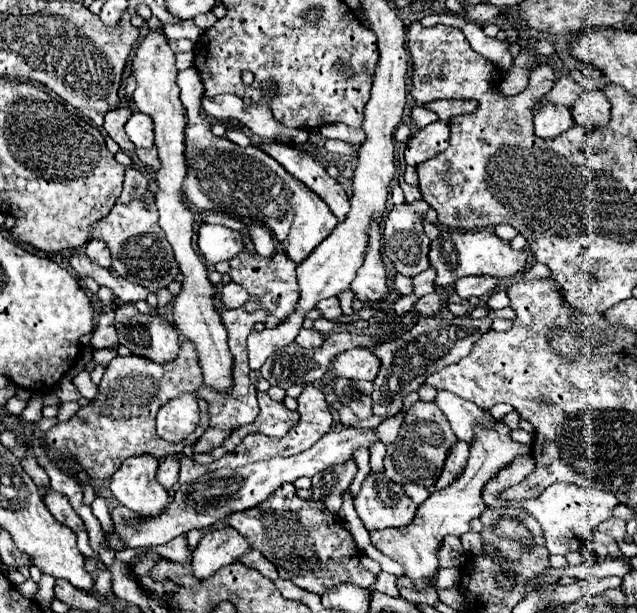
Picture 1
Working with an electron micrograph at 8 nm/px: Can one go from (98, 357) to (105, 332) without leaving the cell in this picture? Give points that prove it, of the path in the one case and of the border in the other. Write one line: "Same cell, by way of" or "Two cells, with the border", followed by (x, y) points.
Two cells, with the border (93, 350), (97, 351), (99, 349), (113, 347), (113, 345), (116, 345), (118, 343)

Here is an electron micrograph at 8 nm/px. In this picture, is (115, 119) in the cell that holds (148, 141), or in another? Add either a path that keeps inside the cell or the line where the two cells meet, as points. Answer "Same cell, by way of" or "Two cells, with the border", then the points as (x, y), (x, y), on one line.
Two cells, with the border (133, 110), (132, 116), (126, 122), (125, 131), (132, 144), (134, 144), (135, 149)

